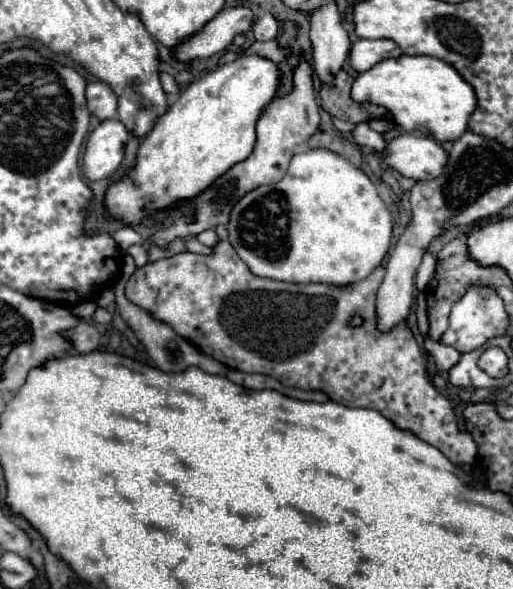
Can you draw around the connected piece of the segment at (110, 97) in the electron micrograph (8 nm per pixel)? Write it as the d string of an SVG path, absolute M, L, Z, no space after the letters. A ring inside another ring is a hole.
M101 81L89 83L85 89L85 97L87 97L87 109L93 117L97 117L101 121L117 117L117 97Z

